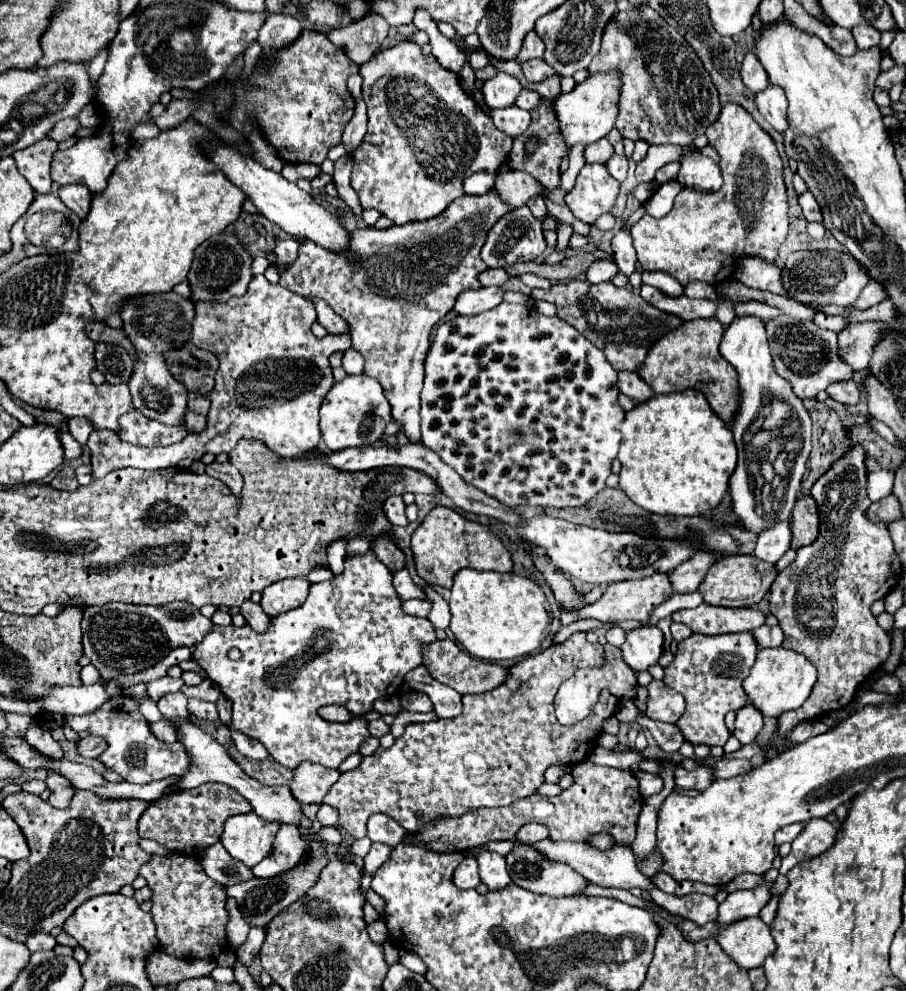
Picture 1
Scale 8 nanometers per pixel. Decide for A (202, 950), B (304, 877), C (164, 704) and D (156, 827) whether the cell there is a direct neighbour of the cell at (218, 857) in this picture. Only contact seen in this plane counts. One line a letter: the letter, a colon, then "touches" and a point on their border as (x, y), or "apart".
A: touches (207, 874)
B: touches (242, 881)
C: apart
D: touches (206, 848)

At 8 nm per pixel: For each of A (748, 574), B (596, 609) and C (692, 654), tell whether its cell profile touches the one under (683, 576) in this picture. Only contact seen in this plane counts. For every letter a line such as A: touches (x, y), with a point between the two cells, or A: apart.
A: touches (708, 571)
B: touches (671, 584)
C: apart

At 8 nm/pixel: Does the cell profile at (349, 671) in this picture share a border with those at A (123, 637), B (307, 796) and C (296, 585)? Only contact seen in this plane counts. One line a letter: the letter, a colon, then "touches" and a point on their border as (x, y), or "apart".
A: touches (204, 637)
B: touches (316, 762)
C: touches (297, 606)

